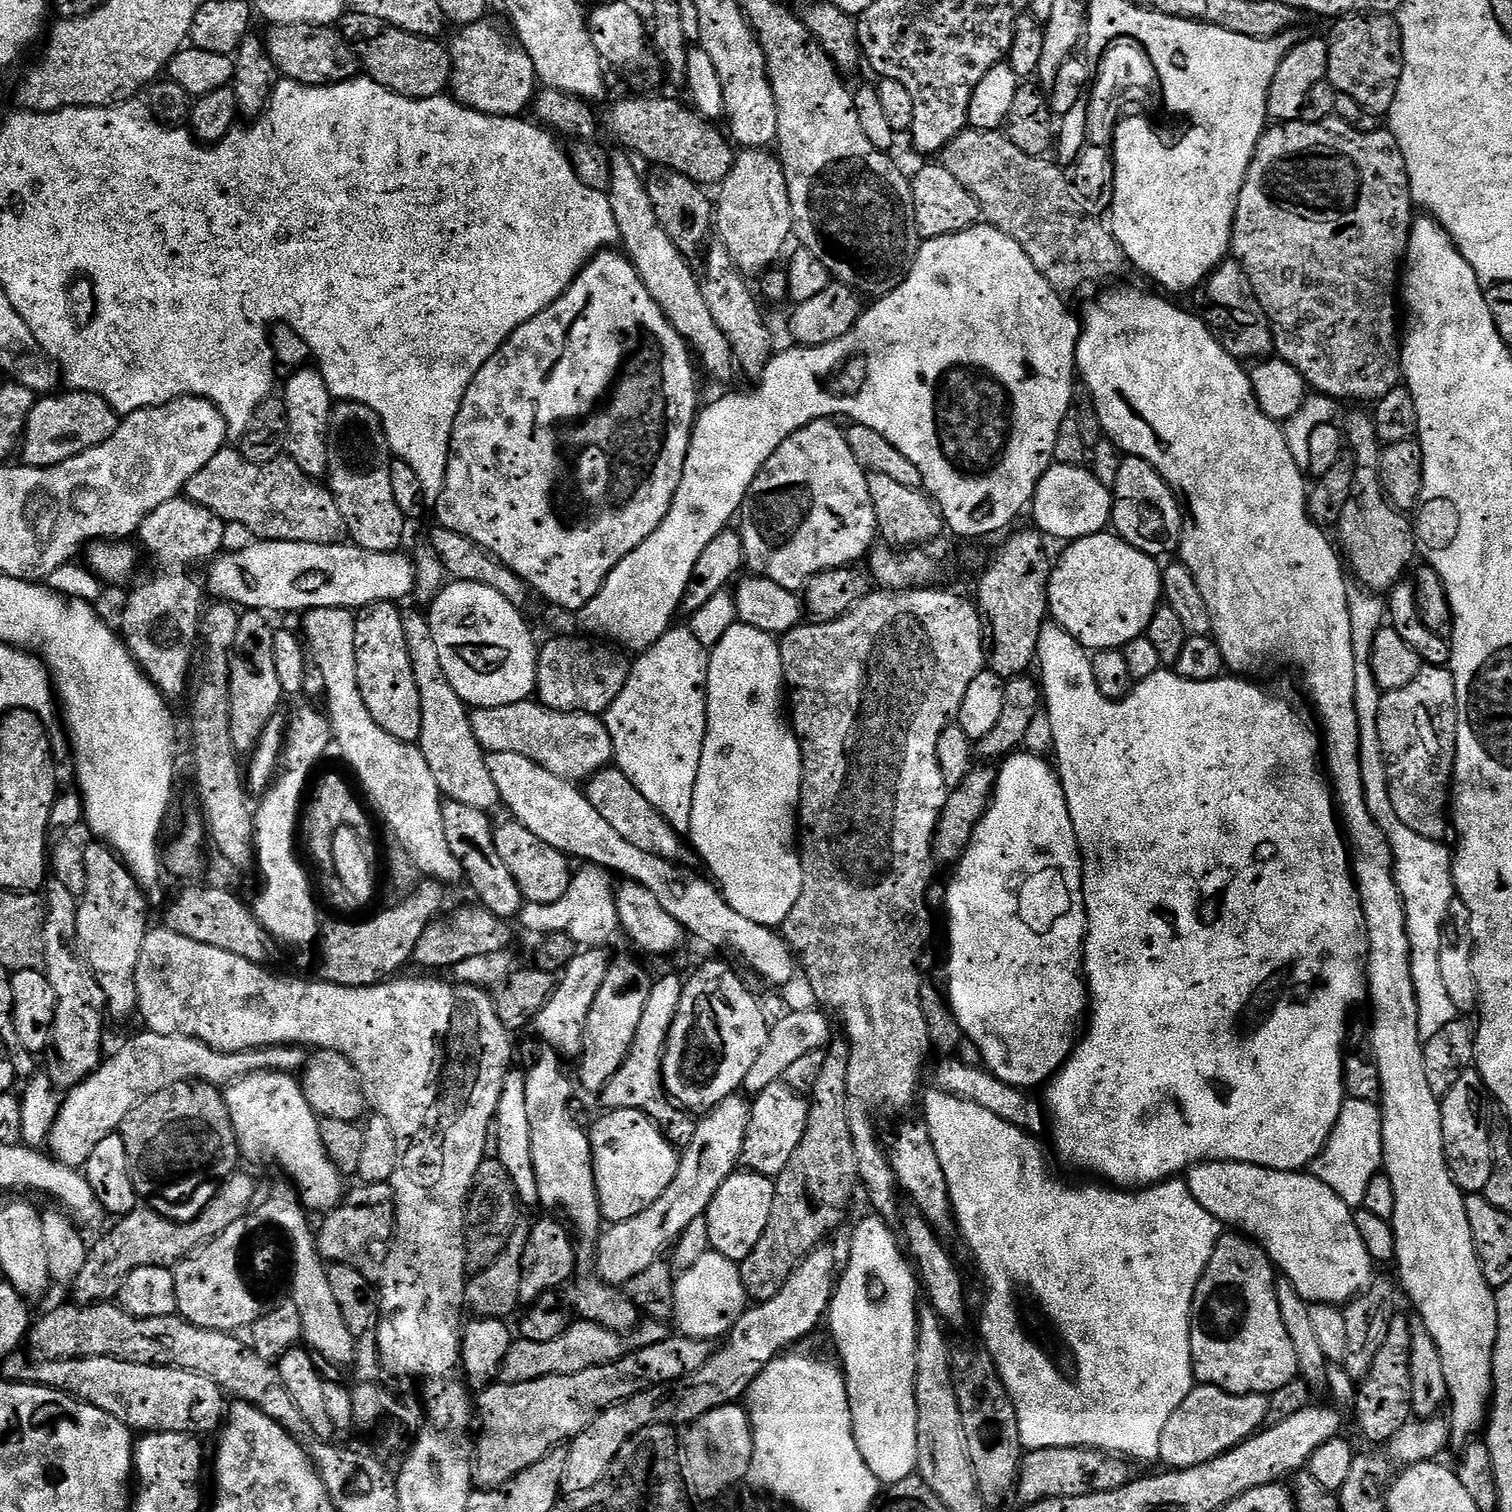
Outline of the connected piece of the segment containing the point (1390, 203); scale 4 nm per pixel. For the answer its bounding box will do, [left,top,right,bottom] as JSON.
[1230,115,1414,402]

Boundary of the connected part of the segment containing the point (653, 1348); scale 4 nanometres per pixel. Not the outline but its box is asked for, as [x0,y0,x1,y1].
[474,1334,714,1490]

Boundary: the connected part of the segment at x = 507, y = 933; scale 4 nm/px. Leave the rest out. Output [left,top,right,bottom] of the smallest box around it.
[415,906,512,970]

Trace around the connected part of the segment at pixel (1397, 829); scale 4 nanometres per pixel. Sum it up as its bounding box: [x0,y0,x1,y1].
[1348,586,1457,1041]

